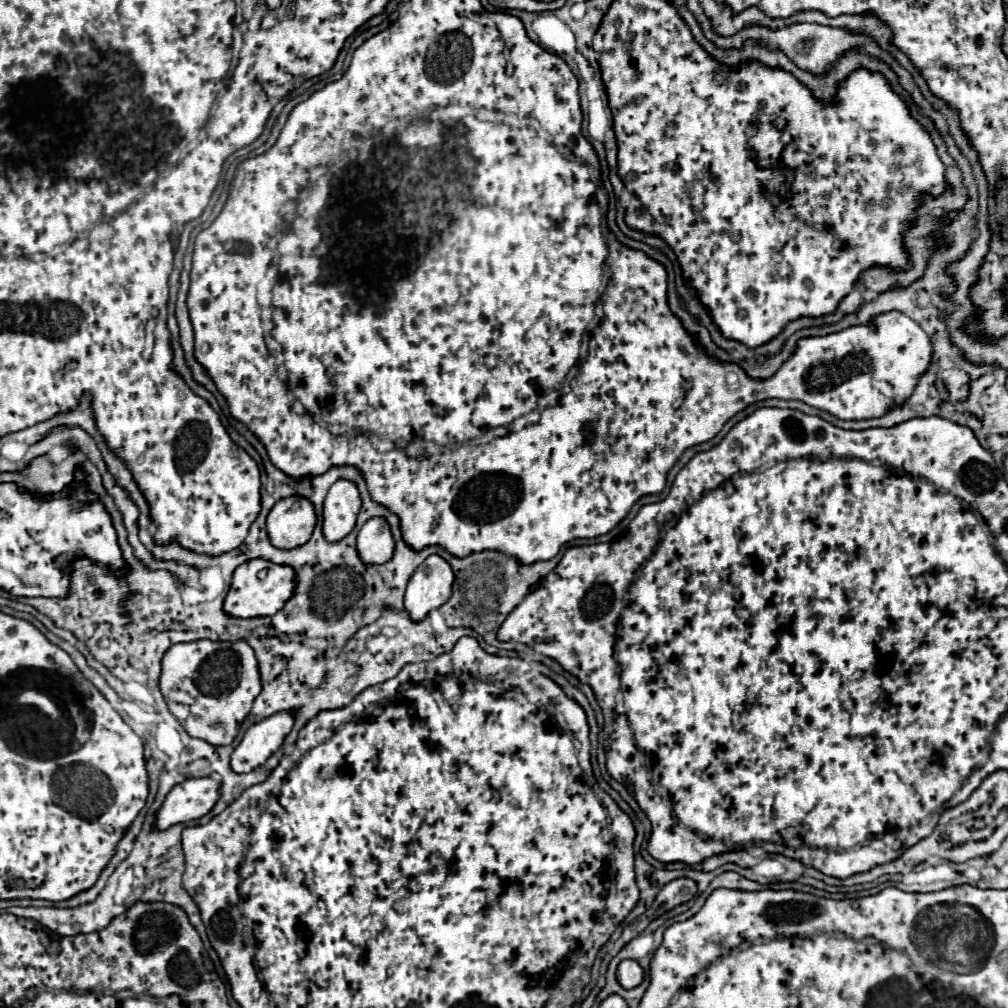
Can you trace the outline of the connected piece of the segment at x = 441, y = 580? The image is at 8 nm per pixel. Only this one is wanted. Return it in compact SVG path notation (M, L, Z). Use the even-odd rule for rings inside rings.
M437 554L429 556L411 576L405 592L405 610L413 620L423 620L431 610L443 606L453 586L451 566Z

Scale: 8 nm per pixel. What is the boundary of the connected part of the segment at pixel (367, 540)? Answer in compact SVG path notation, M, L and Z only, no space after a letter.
M369 518L357 534L357 552L365 564L385 564L395 552L395 540L385 518Z

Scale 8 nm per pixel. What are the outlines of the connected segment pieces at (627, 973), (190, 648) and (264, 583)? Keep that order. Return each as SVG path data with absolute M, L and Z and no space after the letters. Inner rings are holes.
M623 960L617 968L617 980L623 988L635 988L643 982L643 968L637 960Z
M195 640L175 644L165 652L159 686L171 714L189 736L201 738L213 746L225 746L235 740L241 722L251 712L253 700L261 692L261 676L255 652L245 640Z
M247 560L245 564L241 564L235 574L233 574L233 582L229 588L229 594L225 598L225 612L237 618L255 618L255 616L273 616L275 612L279 612L285 602L293 596L295 592L295 572L293 568L285 566L285 564L273 564L269 560ZM261 568L267 568L267 576L265 580L257 578L257 572Z

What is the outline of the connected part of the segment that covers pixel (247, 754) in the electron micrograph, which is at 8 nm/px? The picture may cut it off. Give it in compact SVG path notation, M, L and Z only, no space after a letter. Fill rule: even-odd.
M295 710L277 712L251 728L247 728L241 744L235 748L231 756L231 768L235 772L251 772L253 768L267 762L267 758L277 752L283 744L285 736L291 732L295 724Z

